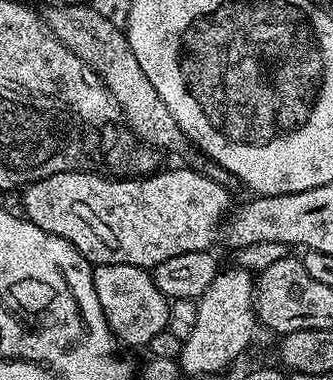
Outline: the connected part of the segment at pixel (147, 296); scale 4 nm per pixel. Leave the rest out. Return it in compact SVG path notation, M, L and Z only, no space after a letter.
M99 264L94 268L94 285L96 286L96 298L100 298L100 310L104 310L104 318L115 340L123 345L149 346L152 338L156 338L156 334L167 331L170 323L171 301L160 290L160 286L156 286L153 275L147 269L127 264Z

